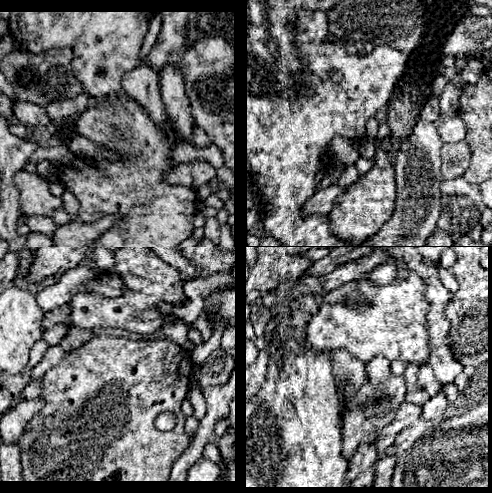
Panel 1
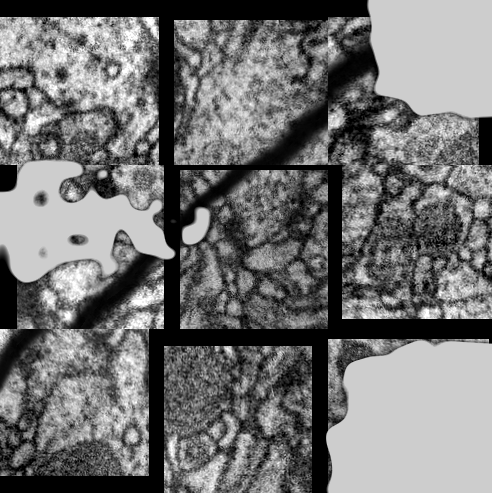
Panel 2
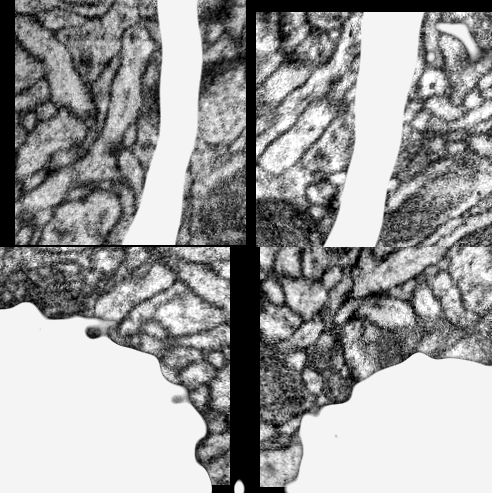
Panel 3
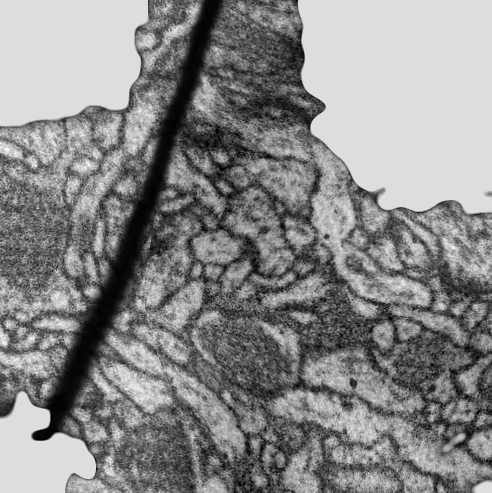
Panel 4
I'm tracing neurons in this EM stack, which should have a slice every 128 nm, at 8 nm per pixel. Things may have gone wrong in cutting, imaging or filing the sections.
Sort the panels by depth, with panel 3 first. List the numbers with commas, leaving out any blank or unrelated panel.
3, 4, 2, 1

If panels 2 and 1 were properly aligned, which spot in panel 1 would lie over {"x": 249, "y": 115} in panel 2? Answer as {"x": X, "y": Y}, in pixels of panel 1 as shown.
{"x": 229, "y": 16}

